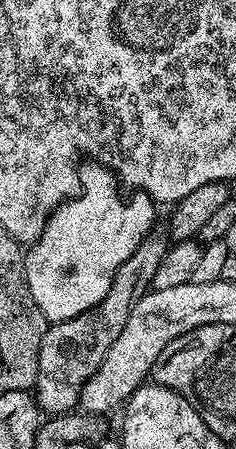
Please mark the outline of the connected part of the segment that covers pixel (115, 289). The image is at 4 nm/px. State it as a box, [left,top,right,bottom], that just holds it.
[35,227,171,414]

